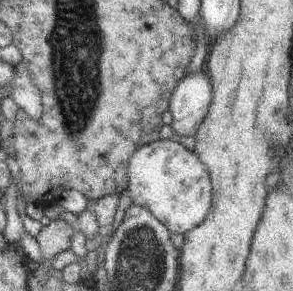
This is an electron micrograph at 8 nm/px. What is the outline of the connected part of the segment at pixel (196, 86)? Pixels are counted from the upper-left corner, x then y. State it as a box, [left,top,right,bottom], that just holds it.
[169,70,212,138]

